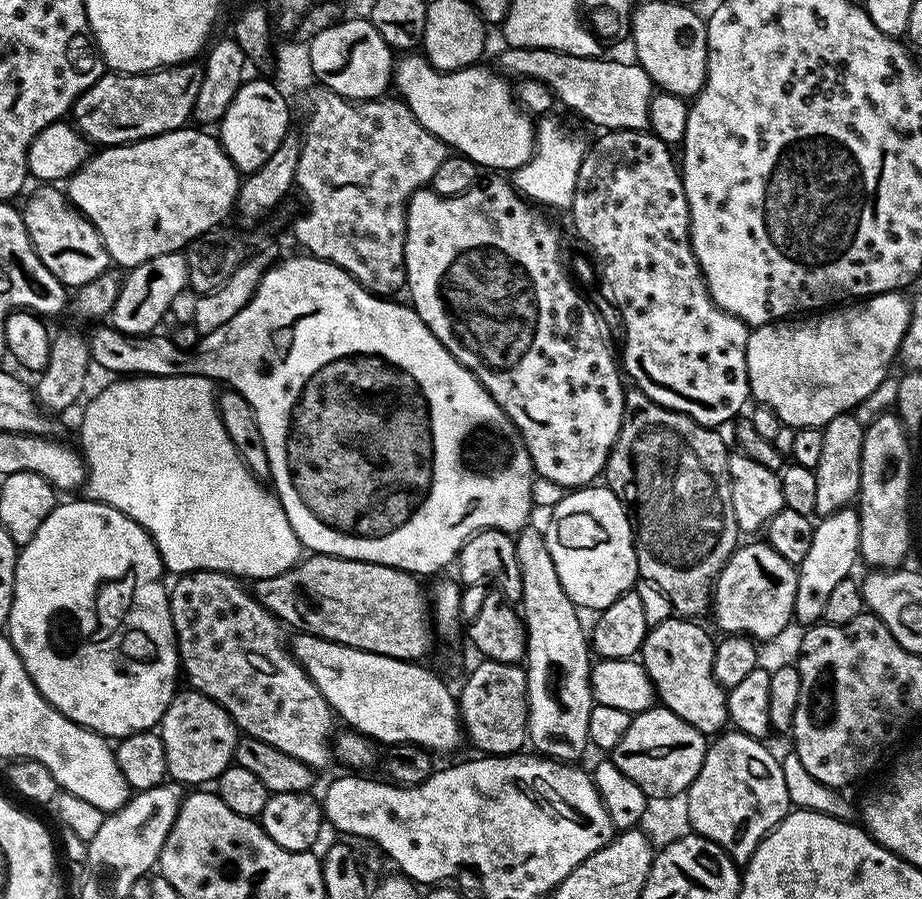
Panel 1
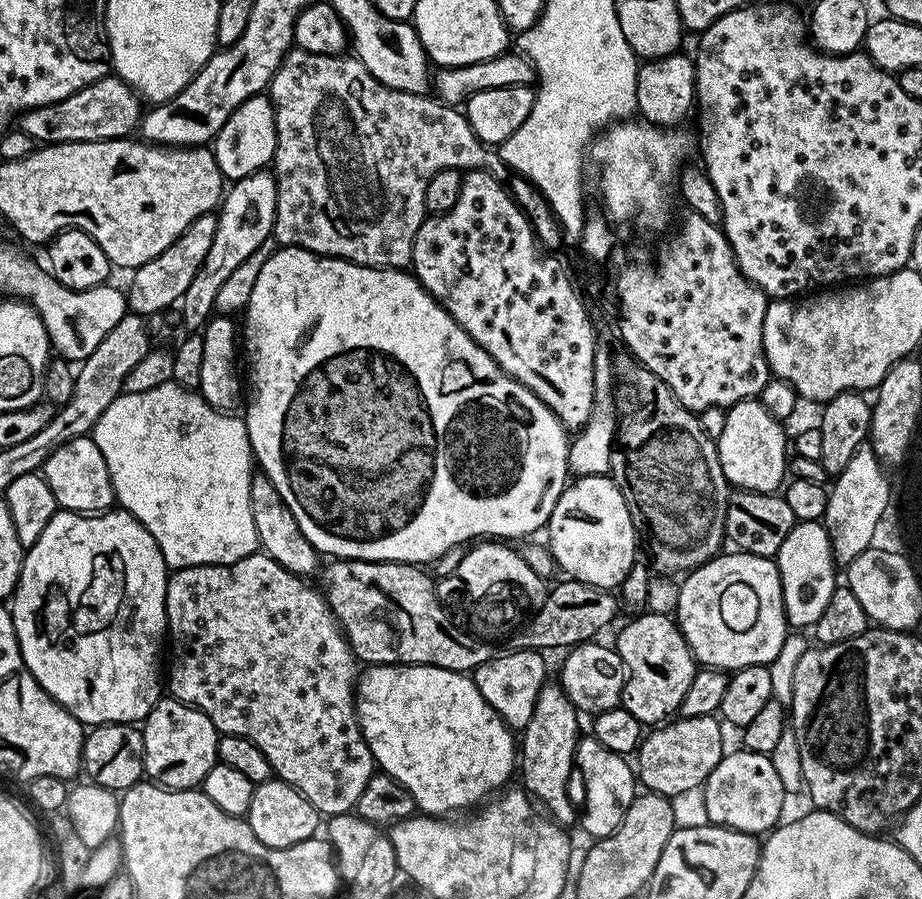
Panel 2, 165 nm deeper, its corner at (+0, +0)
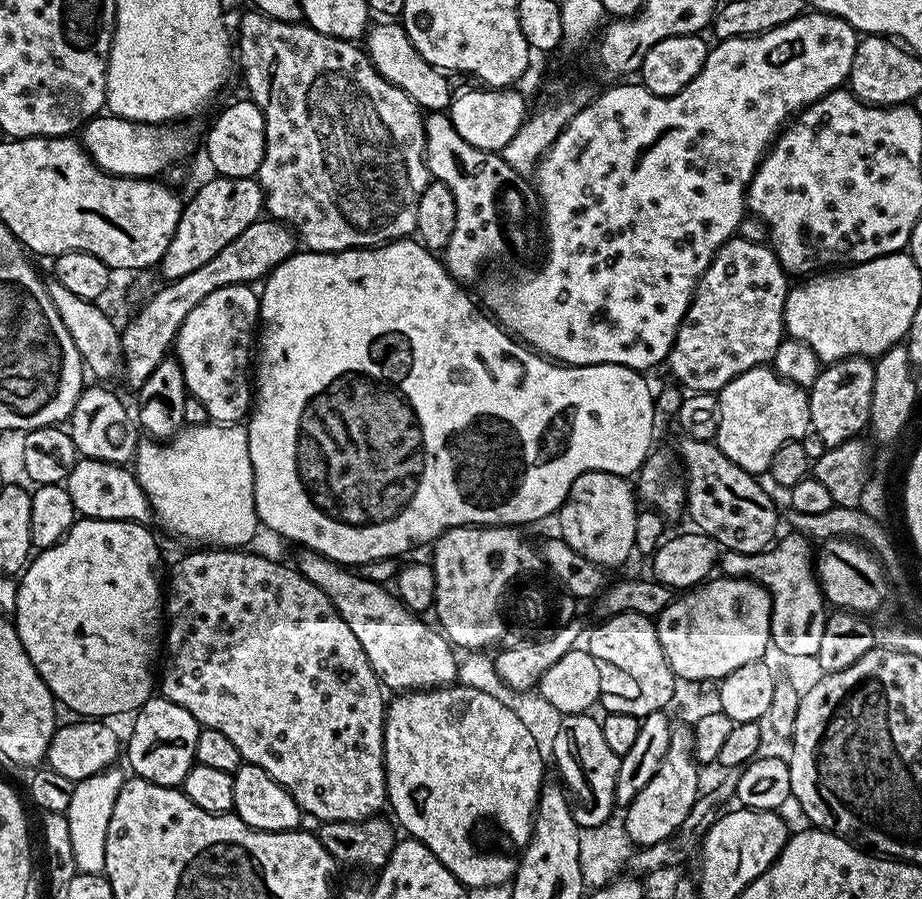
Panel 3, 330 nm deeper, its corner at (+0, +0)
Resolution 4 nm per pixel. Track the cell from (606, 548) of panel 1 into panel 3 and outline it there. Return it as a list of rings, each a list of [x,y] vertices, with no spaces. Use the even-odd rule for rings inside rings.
[[[587,472],[573,482],[560,507],[559,535],[578,554],[596,565],[620,564],[628,555],[633,555],[638,500],[633,485],[628,483],[625,477],[609,472]]]

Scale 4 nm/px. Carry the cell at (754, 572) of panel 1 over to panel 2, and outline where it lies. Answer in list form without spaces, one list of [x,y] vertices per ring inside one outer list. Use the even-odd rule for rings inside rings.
[[[732,550],[729,556],[724,555],[713,556],[679,581],[678,606],[674,613],[676,625],[686,638],[697,665],[721,670],[749,668],[755,664],[767,666],[778,657],[783,640],[790,633],[790,625],[784,613],[782,582],[779,580],[776,561],[739,550]]]

